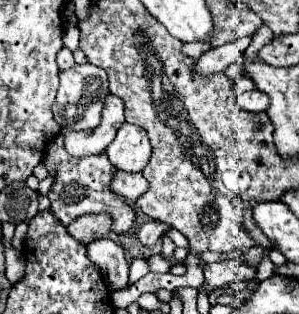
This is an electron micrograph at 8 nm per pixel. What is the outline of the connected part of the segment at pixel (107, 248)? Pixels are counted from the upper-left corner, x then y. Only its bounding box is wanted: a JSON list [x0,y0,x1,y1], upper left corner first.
[87,241,129,290]

